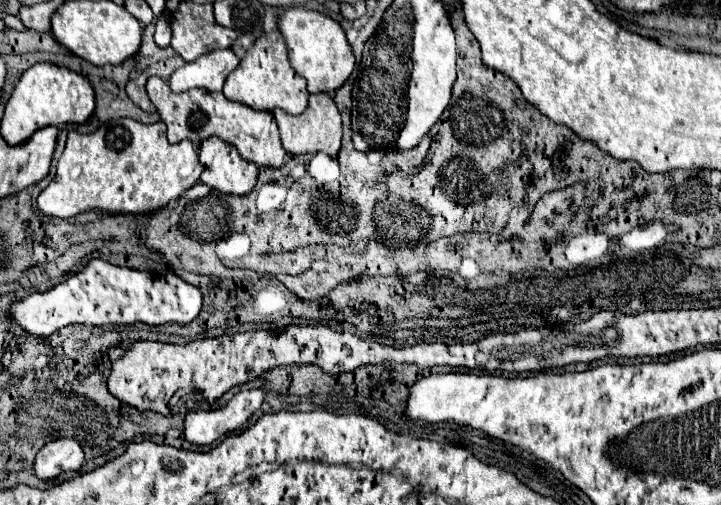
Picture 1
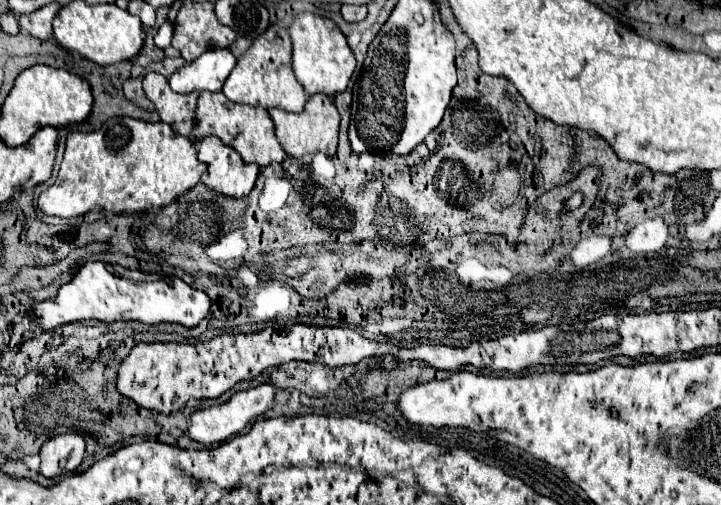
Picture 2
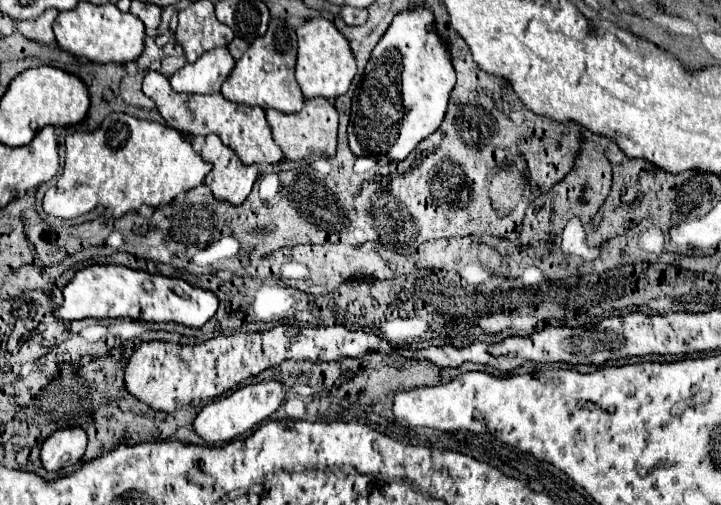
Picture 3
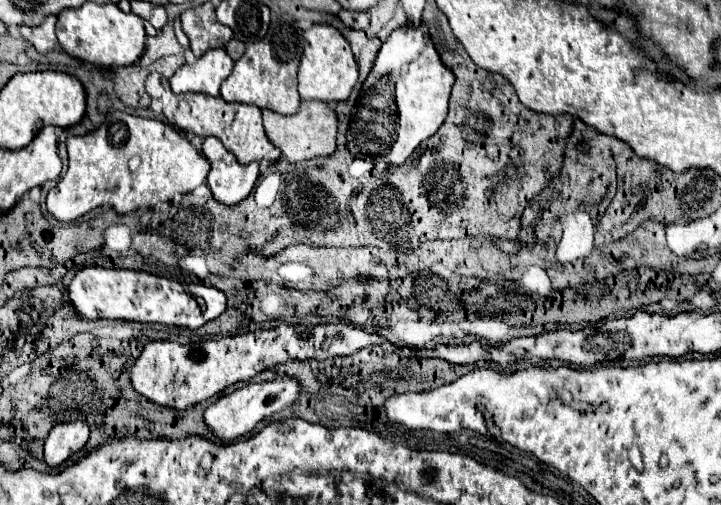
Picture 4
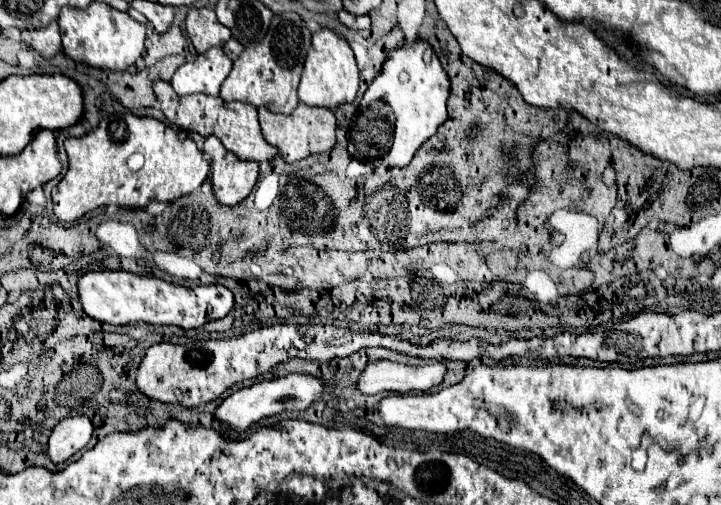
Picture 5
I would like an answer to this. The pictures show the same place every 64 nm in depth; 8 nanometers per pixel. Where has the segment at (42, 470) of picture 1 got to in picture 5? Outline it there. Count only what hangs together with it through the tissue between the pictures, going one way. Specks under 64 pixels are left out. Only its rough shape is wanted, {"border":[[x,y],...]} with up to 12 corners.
{"border":[[88,416],[60,420],[48,442],[54,464],[84,450],[94,434]]}

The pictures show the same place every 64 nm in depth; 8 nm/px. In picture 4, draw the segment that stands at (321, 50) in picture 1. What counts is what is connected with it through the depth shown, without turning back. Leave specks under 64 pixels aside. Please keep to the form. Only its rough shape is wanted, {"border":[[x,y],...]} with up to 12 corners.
{"border":[[336,28],[304,30],[300,98],[336,104],[358,64]]}

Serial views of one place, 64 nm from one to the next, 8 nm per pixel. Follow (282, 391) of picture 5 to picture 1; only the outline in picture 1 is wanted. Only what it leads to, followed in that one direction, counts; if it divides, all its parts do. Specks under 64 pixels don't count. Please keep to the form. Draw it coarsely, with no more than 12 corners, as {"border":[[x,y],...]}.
{"border":[[264,388],[240,390],[222,408],[188,412],[184,438],[214,444],[264,404]]}

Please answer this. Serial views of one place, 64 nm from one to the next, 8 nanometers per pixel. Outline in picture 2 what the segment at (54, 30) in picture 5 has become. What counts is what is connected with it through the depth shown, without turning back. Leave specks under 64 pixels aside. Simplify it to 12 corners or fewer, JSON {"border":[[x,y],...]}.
{"border":[[60,4],[18,16],[18,26],[40,40],[52,38]]}

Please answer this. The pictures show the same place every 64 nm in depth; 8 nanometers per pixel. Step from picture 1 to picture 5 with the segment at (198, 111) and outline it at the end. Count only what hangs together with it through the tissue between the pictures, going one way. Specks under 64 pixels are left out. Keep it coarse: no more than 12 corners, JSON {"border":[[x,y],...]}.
{"border":[[154,92],[170,124],[218,136],[240,160],[272,160],[256,106]]}

